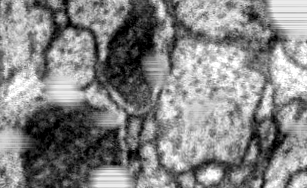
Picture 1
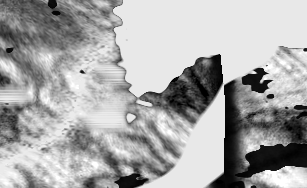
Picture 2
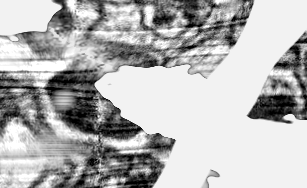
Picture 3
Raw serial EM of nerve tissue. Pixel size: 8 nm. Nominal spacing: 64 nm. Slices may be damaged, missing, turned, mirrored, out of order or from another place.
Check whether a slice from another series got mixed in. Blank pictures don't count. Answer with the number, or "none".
1

